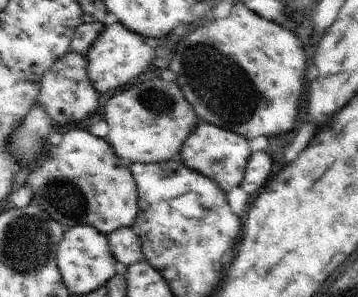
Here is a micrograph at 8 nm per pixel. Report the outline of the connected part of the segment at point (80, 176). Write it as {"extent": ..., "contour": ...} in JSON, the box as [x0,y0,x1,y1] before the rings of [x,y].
{"extent":[27,128,139,235],"contour":[[[64,128],[59,131],[63,134],[61,142],[55,146],[47,145],[39,162],[35,163],[37,168],[29,174],[27,186],[33,190],[33,202],[37,202],[37,206],[41,206],[53,220],[69,229],[85,224],[94,226],[106,235],[120,228],[132,228],[139,206],[137,185],[128,163],[115,154],[104,138],[97,138],[86,129]]]}

